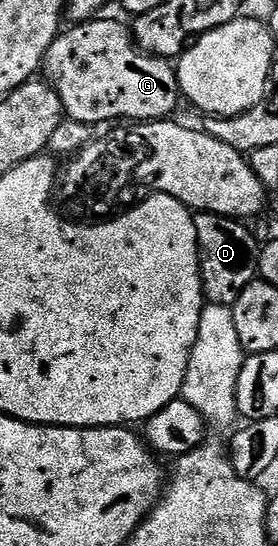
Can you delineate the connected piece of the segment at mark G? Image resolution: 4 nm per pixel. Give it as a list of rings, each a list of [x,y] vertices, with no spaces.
[[[94,18],[84,22],[74,23],[73,28],[66,27],[56,38],[55,42],[51,42],[51,46],[45,55],[45,63],[43,65],[43,76],[46,81],[59,94],[61,99],[61,110],[66,117],[69,116],[77,124],[105,124],[108,120],[117,120],[113,122],[148,122],[151,120],[164,120],[174,115],[173,111],[177,108],[177,100],[179,101],[179,89],[177,87],[177,69],[168,59],[159,56],[150,56],[141,51],[137,47],[132,31],[128,27],[125,28],[117,20],[101,20],[105,18]]]

